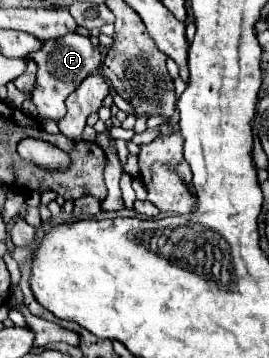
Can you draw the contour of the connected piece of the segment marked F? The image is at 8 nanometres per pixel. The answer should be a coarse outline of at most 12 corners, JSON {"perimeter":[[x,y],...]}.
{"perimeter":[[87,36],[43,40],[31,102],[61,120],[67,96],[103,56]]}

